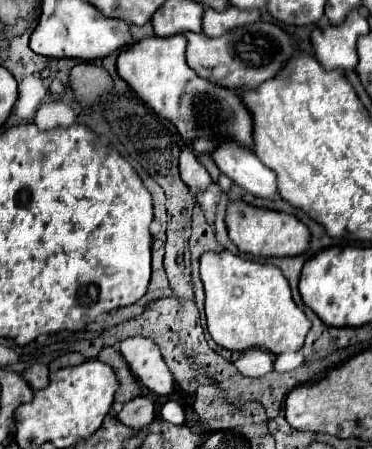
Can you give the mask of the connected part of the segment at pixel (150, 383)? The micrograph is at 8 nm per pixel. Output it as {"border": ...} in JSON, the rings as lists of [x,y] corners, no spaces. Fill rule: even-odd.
{"border":[[[144,337],[124,339],[120,343],[120,353],[130,365],[132,373],[140,377],[140,383],[150,391],[154,391],[156,395],[168,395],[174,391],[172,373],[168,371],[156,343]]]}

